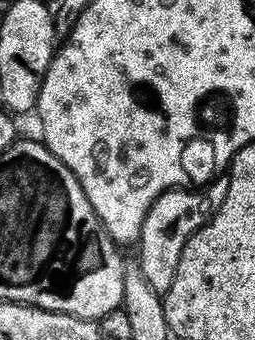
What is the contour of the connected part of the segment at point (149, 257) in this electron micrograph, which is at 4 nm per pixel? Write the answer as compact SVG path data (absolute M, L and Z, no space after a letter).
M171 189L156 197L156 201L148 209L148 217L144 217L142 234L136 244L138 268L142 270L144 281L153 291L165 293L170 288L172 277L176 277L180 253L190 234L197 231L203 222L202 199L193 195L190 189Z

